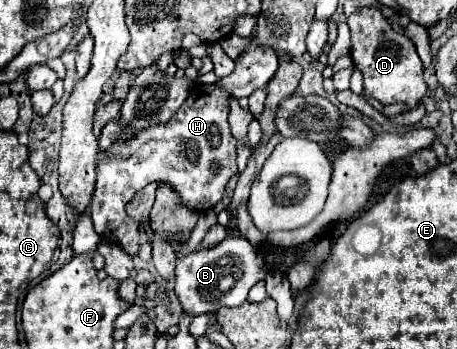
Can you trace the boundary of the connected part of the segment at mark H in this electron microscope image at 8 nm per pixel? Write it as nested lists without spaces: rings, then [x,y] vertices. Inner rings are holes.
[[[196,83],[186,99],[186,103],[176,111],[168,123],[152,125],[124,143],[116,141],[98,159],[96,173],[96,193],[90,207],[90,217],[96,233],[118,243],[128,255],[138,255],[140,221],[124,211],[124,205],[148,183],[166,183],[178,193],[180,203],[192,211],[204,213],[212,209],[224,195],[228,179],[236,169],[236,139],[230,133],[228,113],[226,113],[228,91],[218,85]],[[212,161],[220,163],[220,169],[212,171]]]

